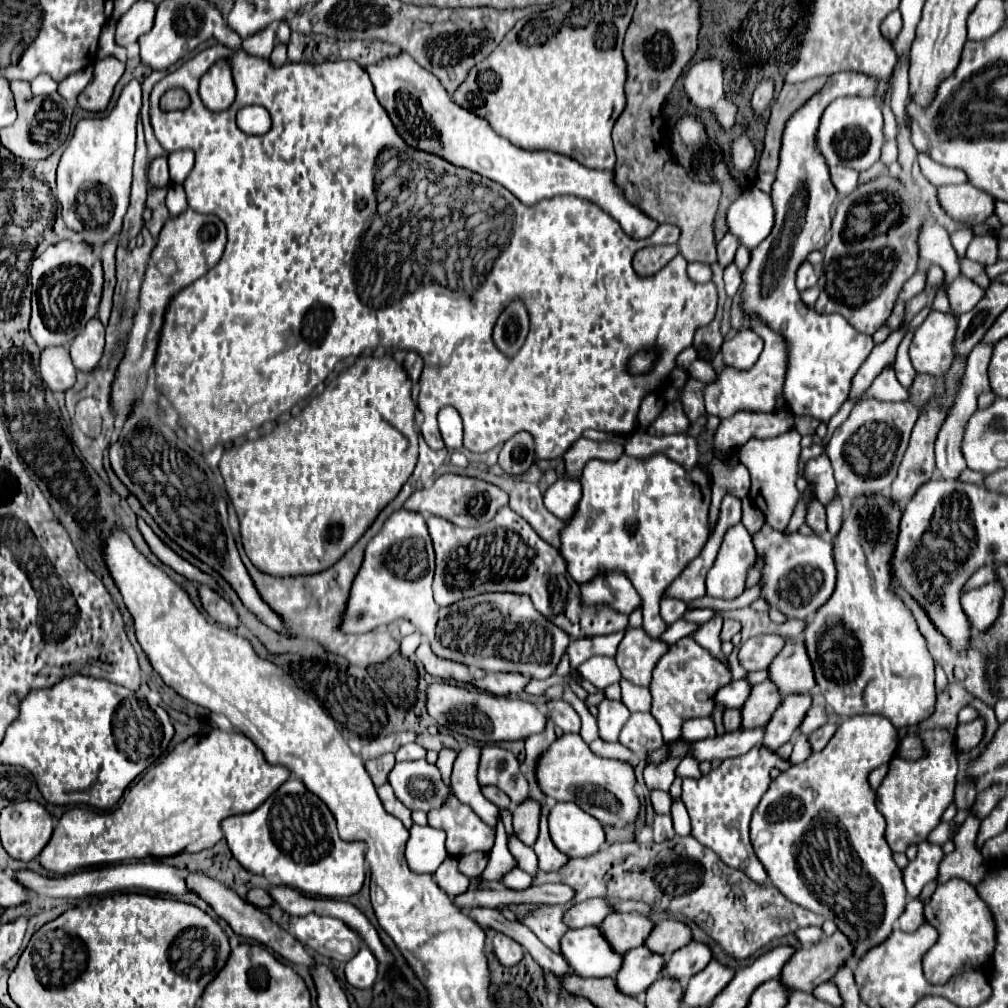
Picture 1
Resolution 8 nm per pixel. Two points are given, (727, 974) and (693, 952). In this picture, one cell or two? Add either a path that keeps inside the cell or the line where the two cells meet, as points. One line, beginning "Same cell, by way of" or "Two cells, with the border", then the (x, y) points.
Two cells, with the border (684, 987), (685, 984), (687, 984), (687, 982), (693, 976), (696, 976), (700, 971), (703, 971), (708, 966), (708, 963), (711, 960), (713, 960)

